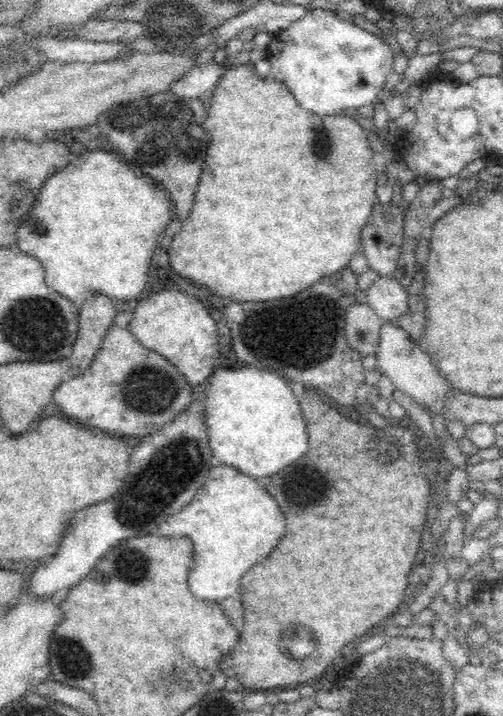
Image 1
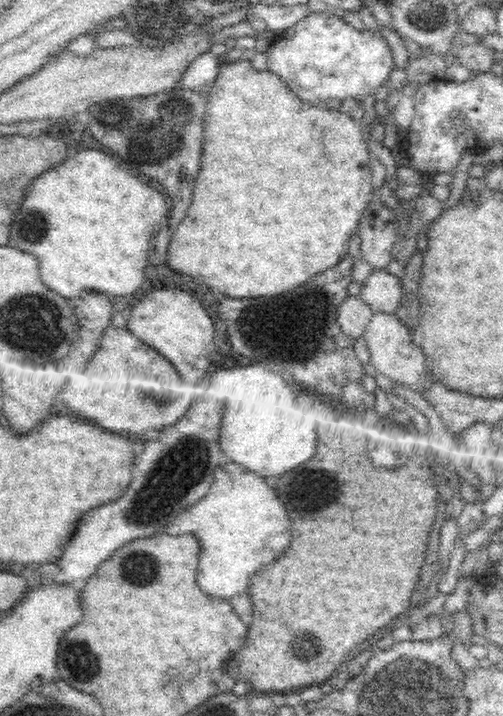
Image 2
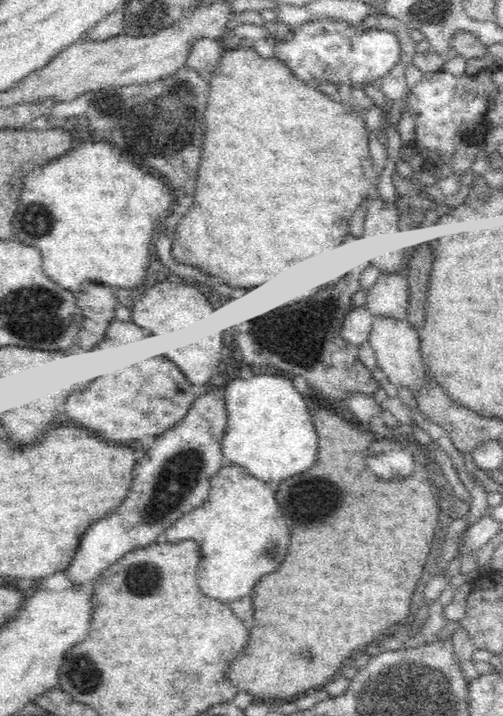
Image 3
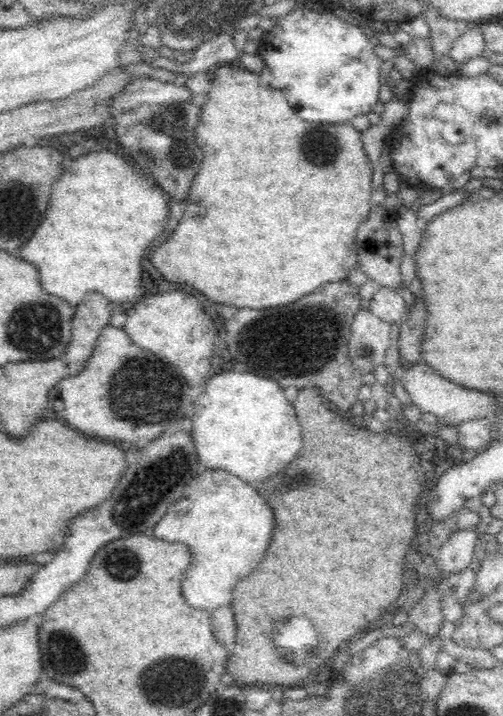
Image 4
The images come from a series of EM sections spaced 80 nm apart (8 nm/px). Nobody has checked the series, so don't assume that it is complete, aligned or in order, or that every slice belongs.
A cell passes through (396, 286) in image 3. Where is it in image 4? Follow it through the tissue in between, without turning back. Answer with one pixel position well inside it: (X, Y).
(387, 305)

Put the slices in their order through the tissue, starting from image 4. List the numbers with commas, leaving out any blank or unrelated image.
4, 1, 2, 3

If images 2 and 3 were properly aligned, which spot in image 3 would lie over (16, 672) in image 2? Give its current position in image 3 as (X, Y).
(16, 685)

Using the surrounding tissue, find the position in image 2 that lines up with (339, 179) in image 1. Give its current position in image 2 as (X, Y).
(334, 178)

